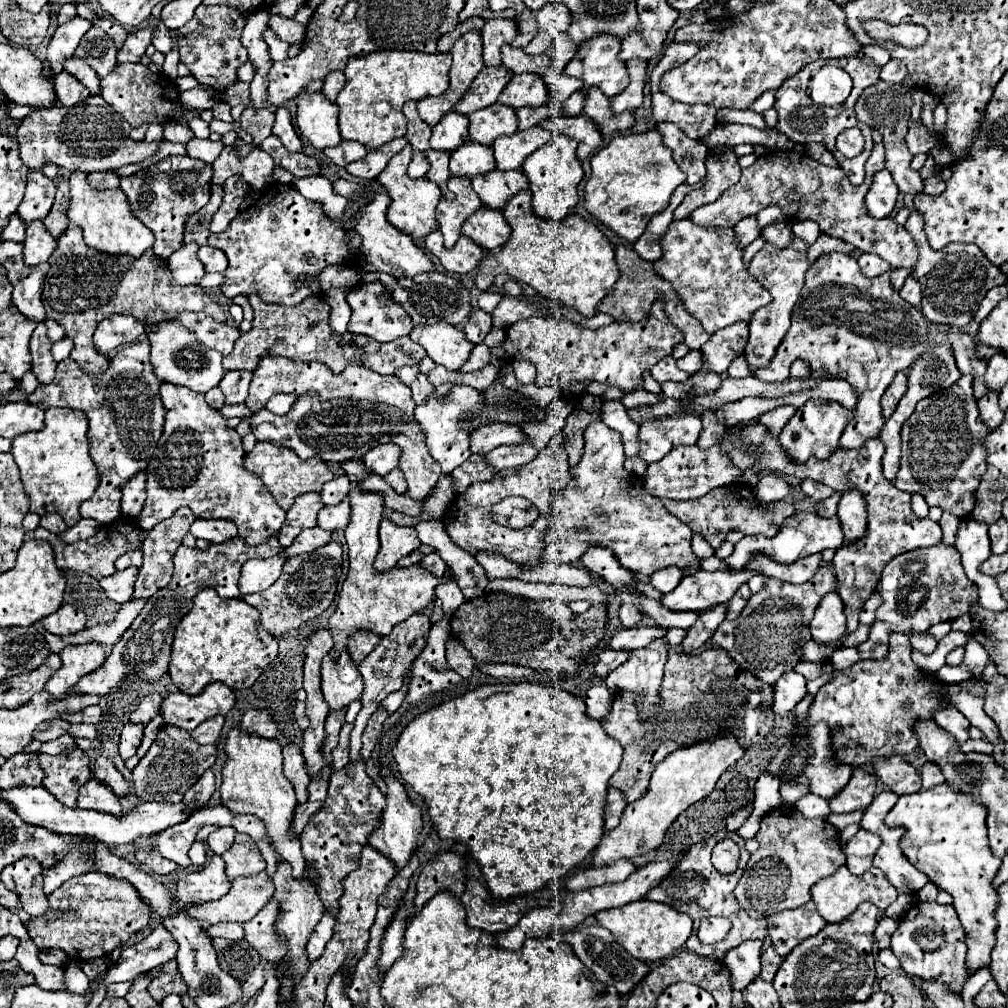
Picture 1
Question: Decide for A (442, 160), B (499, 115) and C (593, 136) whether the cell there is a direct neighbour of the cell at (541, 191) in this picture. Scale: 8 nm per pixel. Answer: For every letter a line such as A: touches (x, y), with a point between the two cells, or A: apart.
A: apart
B: apart
C: touches (573, 141)

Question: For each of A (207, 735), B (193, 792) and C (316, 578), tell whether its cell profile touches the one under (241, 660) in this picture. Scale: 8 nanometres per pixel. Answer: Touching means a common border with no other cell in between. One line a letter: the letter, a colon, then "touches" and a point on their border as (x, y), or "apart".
A: apart
B: apart
C: touches (259, 616)

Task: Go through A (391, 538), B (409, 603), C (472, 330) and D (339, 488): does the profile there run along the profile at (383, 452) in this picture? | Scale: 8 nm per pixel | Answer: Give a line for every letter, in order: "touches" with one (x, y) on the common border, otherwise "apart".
A: apart
B: touches (367, 465)
C: apart
D: apart

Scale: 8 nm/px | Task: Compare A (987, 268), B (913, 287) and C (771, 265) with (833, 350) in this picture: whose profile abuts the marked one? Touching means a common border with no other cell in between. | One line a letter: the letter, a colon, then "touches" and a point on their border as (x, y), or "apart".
A: touches (923, 314)
B: touches (906, 300)
C: touches (789, 324)

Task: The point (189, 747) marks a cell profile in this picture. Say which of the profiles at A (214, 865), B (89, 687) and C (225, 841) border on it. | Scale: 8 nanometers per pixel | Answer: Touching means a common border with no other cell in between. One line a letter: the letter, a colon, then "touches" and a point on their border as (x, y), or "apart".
A: apart
B: apart
C: apart

